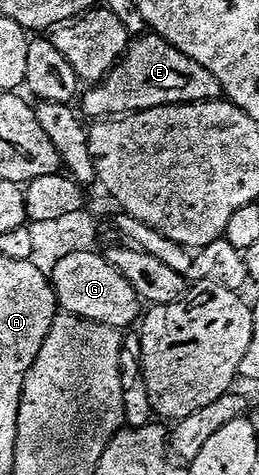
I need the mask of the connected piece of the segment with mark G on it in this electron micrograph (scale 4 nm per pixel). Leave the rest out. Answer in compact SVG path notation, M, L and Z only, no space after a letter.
M77 250L63 256L63 259L55 263L51 280L57 304L66 313L122 331L128 330L132 326L129 324L133 320L134 324L142 316L143 302L137 296L135 287L131 287L131 283L127 283L121 272L100 252Z

